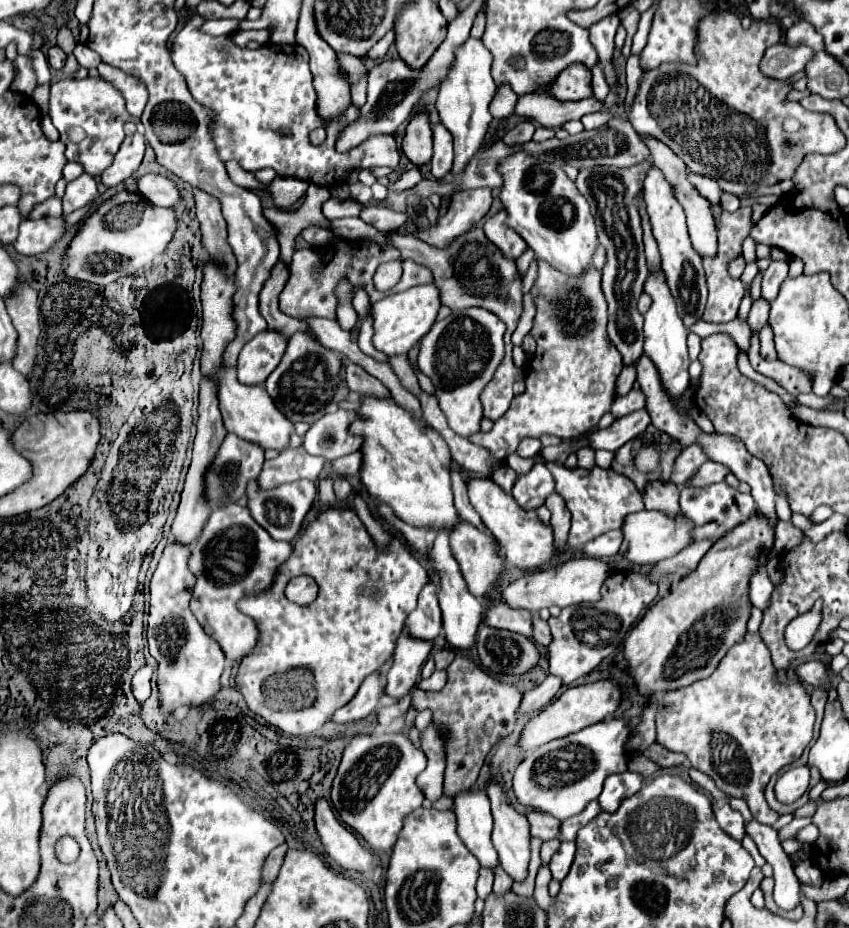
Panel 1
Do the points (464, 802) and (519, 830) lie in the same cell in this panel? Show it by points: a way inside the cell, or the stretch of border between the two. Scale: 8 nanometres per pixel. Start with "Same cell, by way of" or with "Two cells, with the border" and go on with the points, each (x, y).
Two cells, with the border (486, 790), (494, 819), (492, 842), (497, 850), (500, 864)

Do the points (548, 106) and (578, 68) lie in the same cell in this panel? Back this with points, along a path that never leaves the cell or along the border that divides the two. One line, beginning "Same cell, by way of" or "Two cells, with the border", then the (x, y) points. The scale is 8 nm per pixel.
Two cells, with the border (534, 91), (536, 94), (552, 95), (559, 101), (580, 101), (581, 99), (593, 96)

